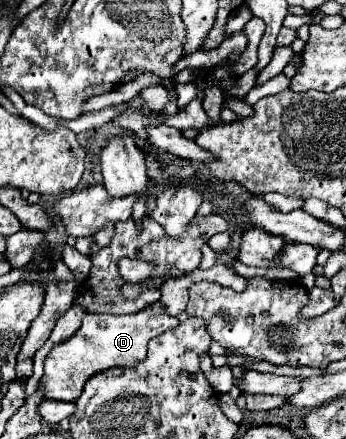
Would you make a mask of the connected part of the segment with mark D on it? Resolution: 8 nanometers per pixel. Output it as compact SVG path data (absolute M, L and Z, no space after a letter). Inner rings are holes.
M156 301L153 304L141 309L139 313L133 313L133 315L109 315L109 313L85 313L85 319L83 319L83 325L81 329L71 337L67 339L65 343L61 345L55 345L51 349L51 353L47 355L45 359L45 373L43 373L43 379L41 379L41 385L45 389L45 397L47 399L57 399L57 401L77 401L77 397L83 393L83 385L85 381L95 375L95 373L101 373L105 369L111 369L111 367L137 367L143 359L145 359L145 351L147 351L147 343L161 335L163 331L169 331L173 327L177 327L179 321L177 317L169 315L167 309Z

